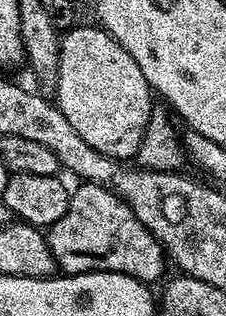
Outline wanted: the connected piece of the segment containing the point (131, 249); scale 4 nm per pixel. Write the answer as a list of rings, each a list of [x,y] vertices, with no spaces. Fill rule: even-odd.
[[[77,183],[77,188],[68,197],[68,209],[56,224],[51,225],[46,239],[56,259],[57,269],[64,274],[78,272],[121,272],[133,276],[143,284],[155,285],[155,280],[164,272],[166,253],[163,244],[128,209],[128,205],[116,195],[111,187],[102,184]]]

